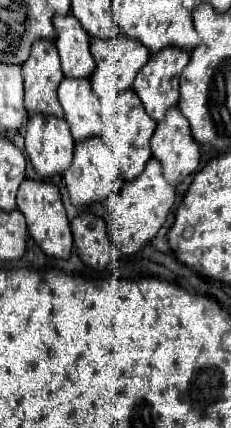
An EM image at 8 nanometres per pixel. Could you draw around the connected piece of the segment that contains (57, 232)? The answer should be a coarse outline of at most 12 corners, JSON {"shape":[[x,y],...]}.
{"shape":[[19,186],[17,208],[39,248],[67,260],[73,248],[57,186]]}

